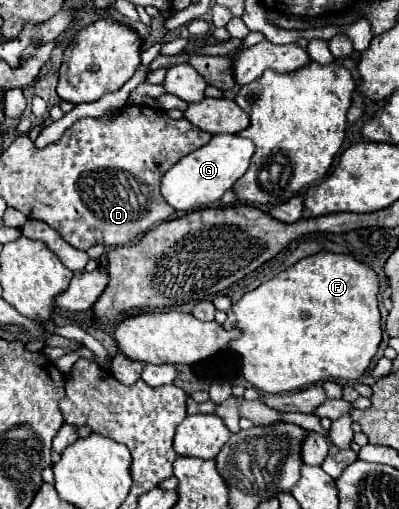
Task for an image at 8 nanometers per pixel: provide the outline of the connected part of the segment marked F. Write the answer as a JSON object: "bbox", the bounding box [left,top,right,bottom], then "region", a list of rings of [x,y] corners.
{"bbox":[223,251,381,395],"region":[[[319,251],[311,257],[305,257],[301,261],[297,261],[293,267],[281,271],[277,277],[273,277],[271,281],[259,285],[257,289],[245,293],[229,311],[227,311],[227,321],[223,323],[223,327],[235,327],[241,331],[241,335],[229,343],[231,351],[237,351],[241,355],[241,375],[245,377],[245,381],[249,381],[253,387],[277,395],[277,393],[289,393],[289,391],[299,391],[305,389],[305,385],[315,385],[319,381],[329,381],[329,379],[359,379],[365,369],[369,367],[373,355],[377,353],[377,347],[381,343],[381,315],[377,309],[377,293],[379,293],[379,279],[375,275],[375,271],[359,261],[355,261],[351,255],[335,255],[329,251]]]}

